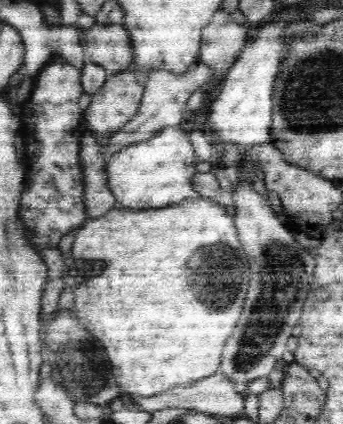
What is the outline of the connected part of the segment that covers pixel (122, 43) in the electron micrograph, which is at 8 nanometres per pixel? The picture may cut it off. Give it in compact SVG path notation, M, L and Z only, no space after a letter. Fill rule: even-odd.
M95 23L84 37L85 63L101 65L108 75L131 68L134 52L128 30L121 24Z

